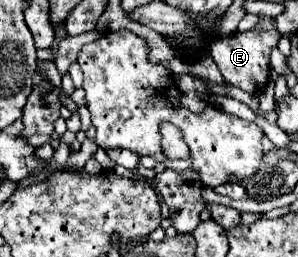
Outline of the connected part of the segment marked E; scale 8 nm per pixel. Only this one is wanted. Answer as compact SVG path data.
M262 17L266 24L245 32L237 32L230 37L216 37L209 46L209 53L218 65L222 77L226 83L232 83L234 87L240 87L248 93L262 93L266 89L268 77L270 77L270 49L276 47L280 34L276 29L275 19Z

